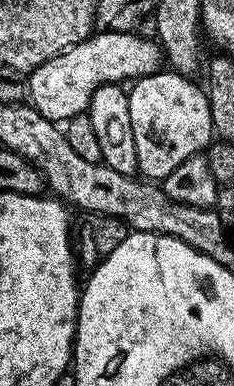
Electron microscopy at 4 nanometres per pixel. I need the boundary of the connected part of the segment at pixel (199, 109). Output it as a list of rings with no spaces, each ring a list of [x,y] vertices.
[[[99,30],[85,42],[66,48],[60,56],[30,73],[25,84],[29,103],[46,120],[63,122],[76,114],[86,113],[87,104],[101,86],[123,84],[143,76],[135,85],[130,85],[127,94],[129,122],[133,122],[139,172],[148,181],[161,182],[173,174],[181,162],[200,155],[212,143],[213,133],[206,91],[200,85],[198,88],[194,79],[170,70],[147,76],[158,66],[159,60],[161,64],[161,48],[154,39],[141,37],[136,31]]]

